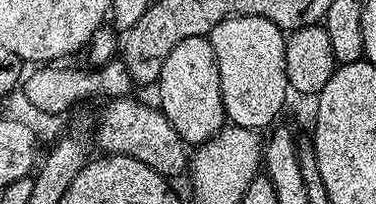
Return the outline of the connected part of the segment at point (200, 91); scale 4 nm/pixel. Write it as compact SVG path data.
M204 36L183 38L163 62L163 70L155 85L156 103L161 113L175 126L179 138L189 146L200 146L226 127L223 90L219 86L219 66L215 62L215 50Z

